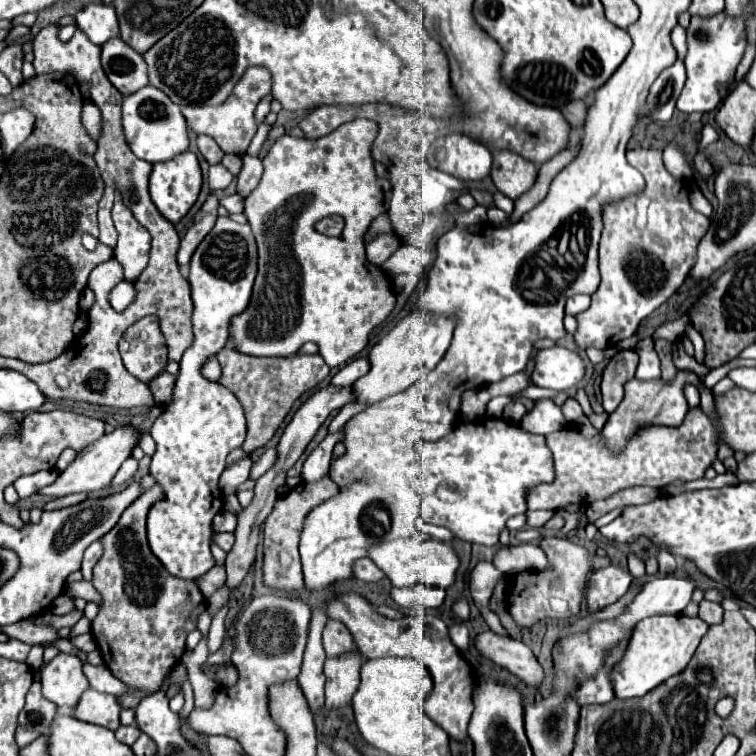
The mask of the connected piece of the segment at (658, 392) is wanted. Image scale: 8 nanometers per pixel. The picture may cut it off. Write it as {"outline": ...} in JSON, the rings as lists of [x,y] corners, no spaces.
{"outline":[[[678,371],[676,379],[672,383],[662,383],[658,381],[640,381],[640,379],[630,379],[630,383],[626,383],[626,399],[618,405],[618,409],[614,413],[610,413],[604,429],[600,431],[602,443],[606,445],[608,451],[612,453],[622,453],[624,445],[642,429],[642,427],[650,427],[650,425],[666,425],[666,427],[678,427],[682,425],[686,413],[688,413],[688,403],[684,399],[684,385],[686,383],[694,383],[698,385],[698,377],[696,373],[688,373],[688,371]]]}

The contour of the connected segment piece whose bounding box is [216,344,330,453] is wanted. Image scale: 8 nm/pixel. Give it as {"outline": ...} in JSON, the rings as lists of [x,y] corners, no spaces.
{"outline":[[[232,344],[226,345],[218,355],[222,365],[220,383],[234,393],[240,401],[246,417],[246,439],[242,443],[244,453],[252,453],[258,447],[264,447],[274,431],[280,427],[284,417],[288,415],[292,403],[306,393],[308,389],[316,387],[322,379],[328,377],[330,367],[324,363],[320,355],[292,355],[292,357],[248,357],[234,351]]]}

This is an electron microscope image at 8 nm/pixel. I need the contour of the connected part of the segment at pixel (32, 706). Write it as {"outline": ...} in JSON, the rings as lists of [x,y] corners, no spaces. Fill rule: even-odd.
{"outline":[[[34,681],[26,695],[26,705],[18,717],[18,729],[16,729],[18,747],[26,747],[38,735],[44,735],[50,729],[54,717],[56,717],[56,705],[42,697],[42,683]]]}

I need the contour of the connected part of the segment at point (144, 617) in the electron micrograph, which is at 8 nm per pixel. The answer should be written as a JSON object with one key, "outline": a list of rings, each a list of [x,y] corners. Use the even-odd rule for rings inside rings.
{"outline":[[[154,485],[150,491],[140,495],[122,513],[120,523],[114,525],[114,531],[108,531],[106,537],[100,539],[100,543],[104,547],[104,553],[102,553],[100,561],[96,563],[94,575],[92,575],[92,585],[102,595],[100,611],[98,611],[96,619],[92,621],[92,633],[96,637],[96,643],[98,643],[98,649],[104,657],[104,663],[116,679],[120,679],[126,685],[142,691],[142,693],[136,693],[136,695],[118,697],[122,707],[136,707],[140,703],[140,699],[144,699],[148,693],[158,691],[166,673],[184,655],[186,637],[188,637],[190,631],[198,629],[198,617],[206,609],[206,599],[200,591],[198,581],[196,579],[192,579],[192,581],[190,579],[178,579],[178,577],[170,575],[162,567],[162,563],[158,563],[158,557],[150,551],[148,539],[146,539],[146,513],[148,513],[150,505],[154,501],[158,501],[160,497],[162,497],[162,489],[158,485]]]}

